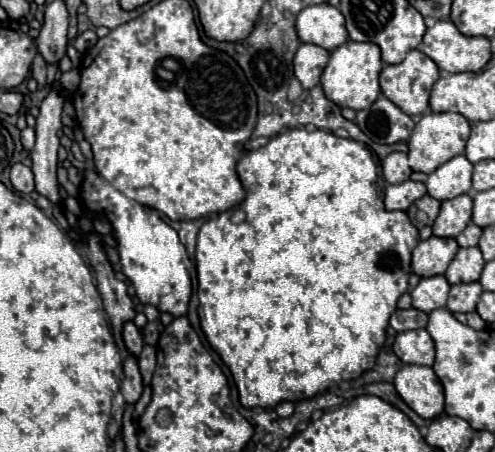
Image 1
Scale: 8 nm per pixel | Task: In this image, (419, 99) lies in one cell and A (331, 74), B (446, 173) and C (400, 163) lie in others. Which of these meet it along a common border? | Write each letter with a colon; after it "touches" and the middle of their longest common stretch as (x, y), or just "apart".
A: touches (378, 79)
B: apart
C: apart

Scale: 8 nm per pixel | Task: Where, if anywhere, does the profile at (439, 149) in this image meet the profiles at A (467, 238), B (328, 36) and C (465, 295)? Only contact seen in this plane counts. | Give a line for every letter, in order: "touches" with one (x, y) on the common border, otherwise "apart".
A: apart
B: apart
C: apart

